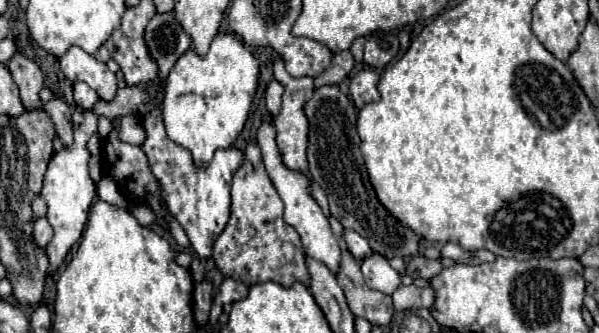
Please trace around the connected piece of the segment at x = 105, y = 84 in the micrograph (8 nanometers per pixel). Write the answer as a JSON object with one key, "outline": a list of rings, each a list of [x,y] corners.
{"outline":[[[71,46],[59,58],[59,66],[71,82],[79,82],[79,80],[87,82],[99,94],[101,100],[109,102],[115,98],[115,92],[117,92],[115,74],[107,68],[105,62],[95,60],[95,56],[87,54],[79,46]]]}

